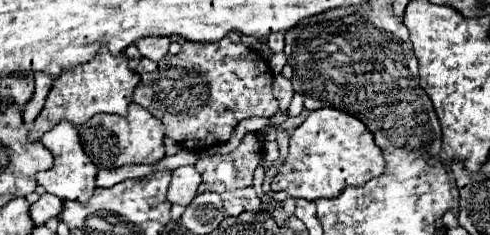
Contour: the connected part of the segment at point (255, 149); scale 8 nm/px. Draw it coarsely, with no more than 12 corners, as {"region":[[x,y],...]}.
{"region":[[256,133],[228,155],[198,159],[202,191],[230,217],[260,211],[252,187],[262,161]]}

